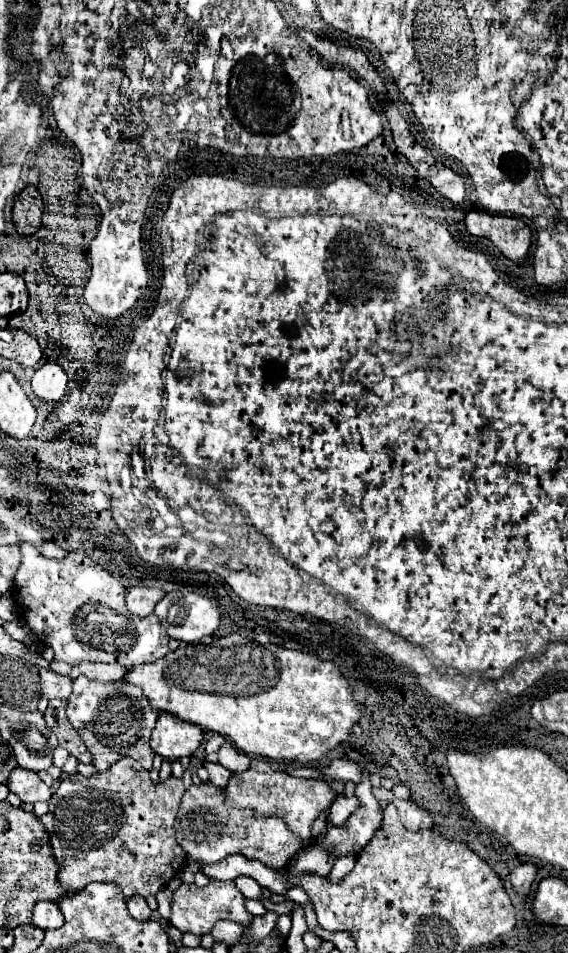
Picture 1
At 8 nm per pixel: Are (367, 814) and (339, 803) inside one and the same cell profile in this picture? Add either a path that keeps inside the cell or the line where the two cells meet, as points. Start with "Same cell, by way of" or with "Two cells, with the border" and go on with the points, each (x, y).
Two cells, with the border (329, 822), (335, 826), (343, 825), (350, 815), (358, 811), (361, 807), (361, 801), (355, 795)

